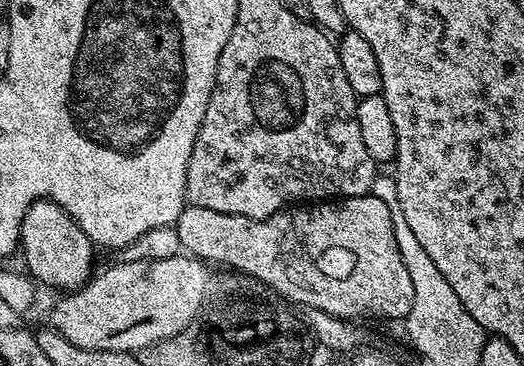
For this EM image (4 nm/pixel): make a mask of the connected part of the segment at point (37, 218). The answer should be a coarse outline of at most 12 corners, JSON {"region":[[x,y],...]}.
{"region":[[53,200],[20,227],[27,275],[75,290],[93,275],[91,238]]}

